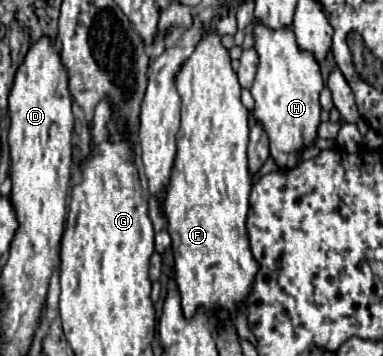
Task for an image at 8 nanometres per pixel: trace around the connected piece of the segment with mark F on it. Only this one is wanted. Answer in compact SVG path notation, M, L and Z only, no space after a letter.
M208 31L208 33L202 35L194 53L186 59L186 63L176 73L176 89L182 97L182 123L180 123L180 131L176 135L178 153L176 153L174 167L172 167L168 195L164 199L164 211L166 211L166 217L168 217L168 233L172 237L174 269L176 269L176 283L178 283L178 289L180 289L180 295L182 295L182 309L184 309L186 317L192 317L198 307L204 307L208 311L210 319L212 319L212 307L216 307L216 303L220 303L220 307L228 307L230 315L234 315L234 309L238 307L238 303L242 303L244 295L248 295L248 287L252 287L252 275L256 275L256 259L252 259L248 233L246 233L248 195L250 195L250 189L252 189L252 179L250 179L250 171L248 171L248 157L246 157L246 149L248 149L248 109L240 101L240 83L238 83L236 73L230 65L228 49L222 45L222 37L216 31L212 31L212 33Z

